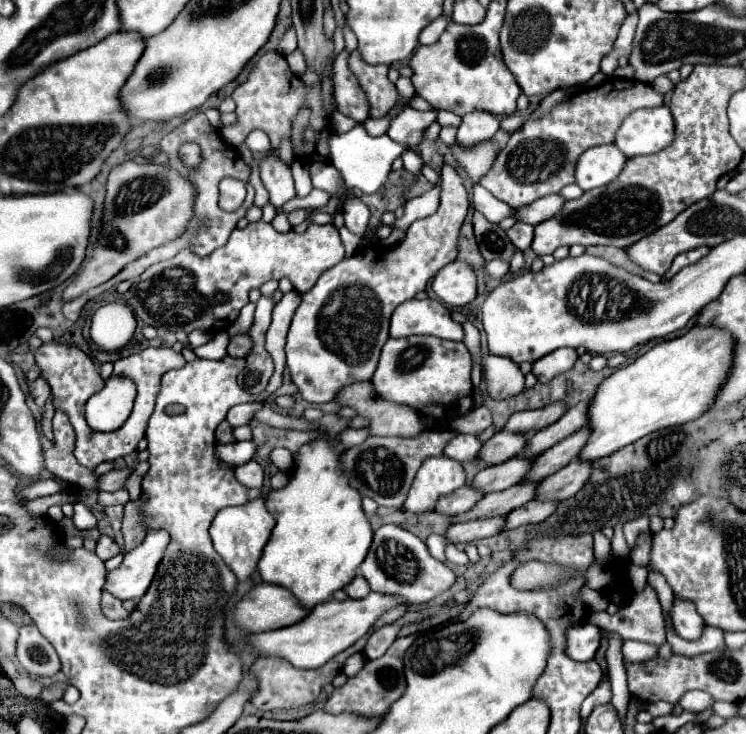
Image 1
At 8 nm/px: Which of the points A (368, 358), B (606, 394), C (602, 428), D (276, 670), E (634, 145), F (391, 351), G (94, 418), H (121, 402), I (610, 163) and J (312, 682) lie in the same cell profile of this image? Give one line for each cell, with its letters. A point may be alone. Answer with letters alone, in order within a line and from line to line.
A
B C
D J
E
F
G H
I

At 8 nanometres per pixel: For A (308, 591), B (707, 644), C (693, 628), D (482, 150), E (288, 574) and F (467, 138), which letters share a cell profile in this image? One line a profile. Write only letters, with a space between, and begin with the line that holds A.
A E
B
C
D
F

